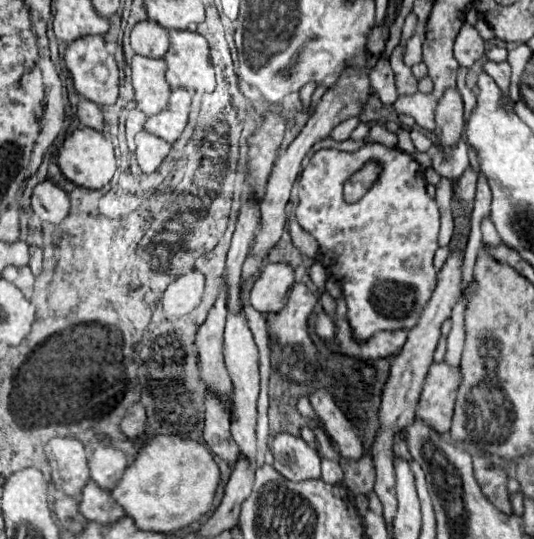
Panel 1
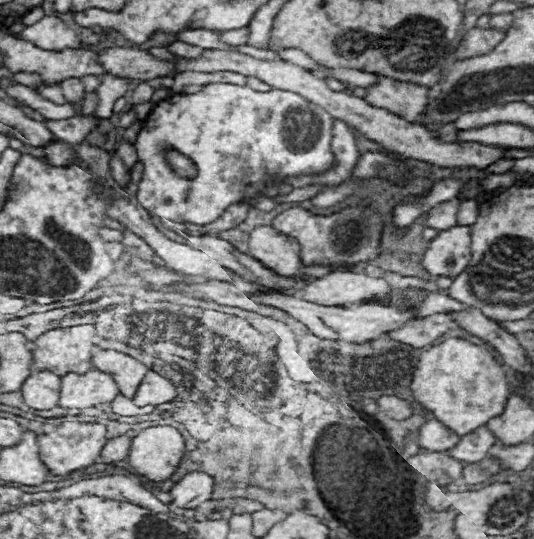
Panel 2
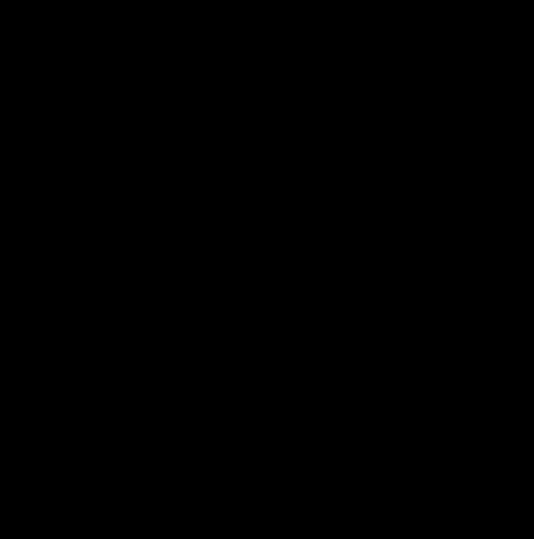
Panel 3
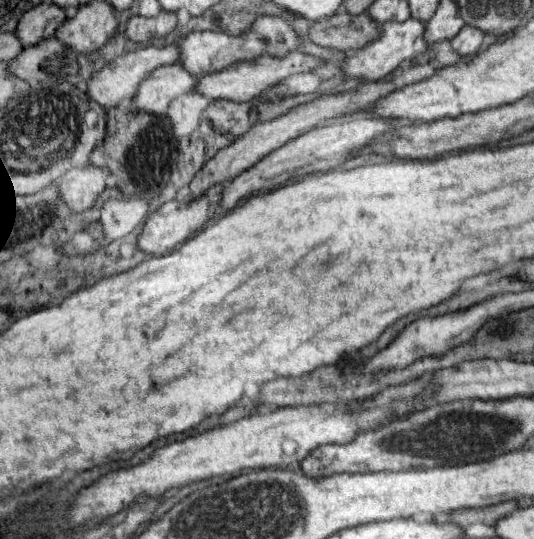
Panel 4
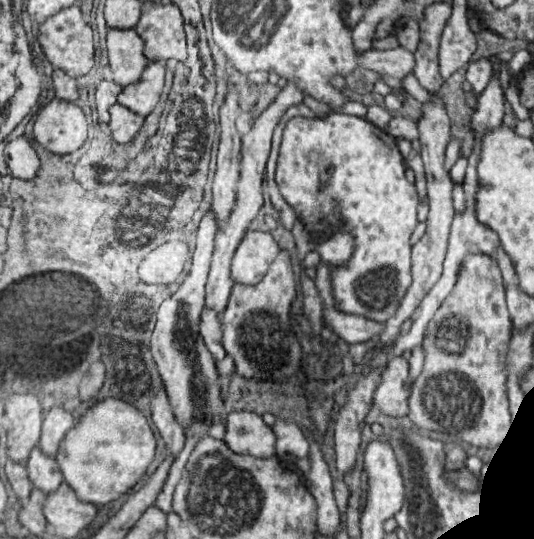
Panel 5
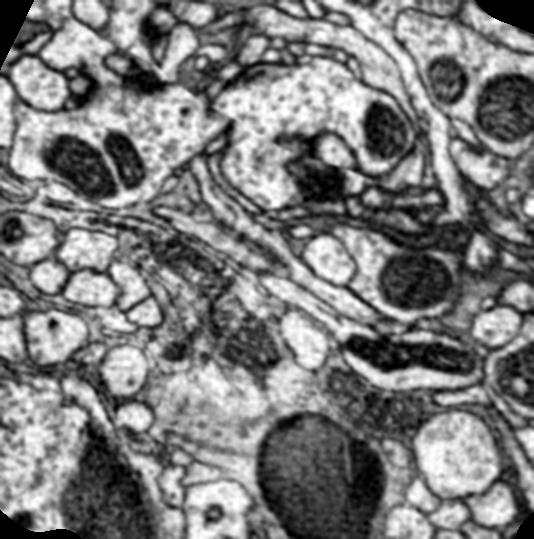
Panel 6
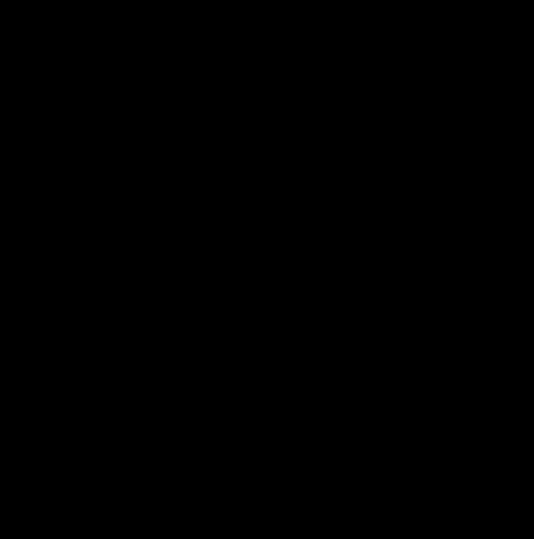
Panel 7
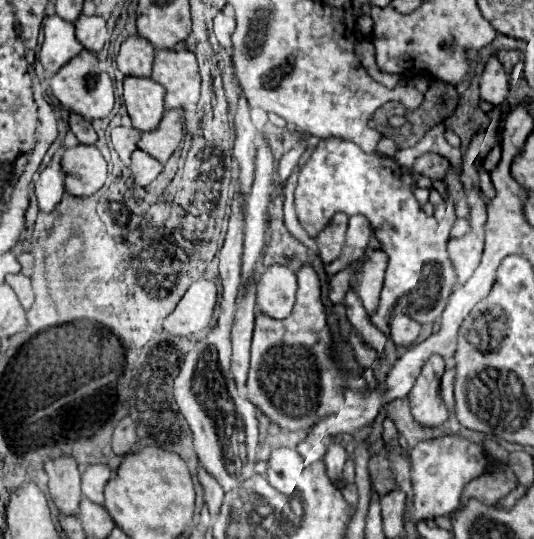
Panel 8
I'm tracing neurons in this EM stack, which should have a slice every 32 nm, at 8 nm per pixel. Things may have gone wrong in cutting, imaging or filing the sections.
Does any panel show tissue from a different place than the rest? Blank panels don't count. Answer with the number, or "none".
4

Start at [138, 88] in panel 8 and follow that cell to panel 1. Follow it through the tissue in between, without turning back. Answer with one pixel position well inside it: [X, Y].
[152, 92]

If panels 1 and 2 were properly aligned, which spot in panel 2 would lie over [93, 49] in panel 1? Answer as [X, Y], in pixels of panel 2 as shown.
[52, 446]

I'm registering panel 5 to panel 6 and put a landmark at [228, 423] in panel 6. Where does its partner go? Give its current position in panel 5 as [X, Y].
[52, 240]

